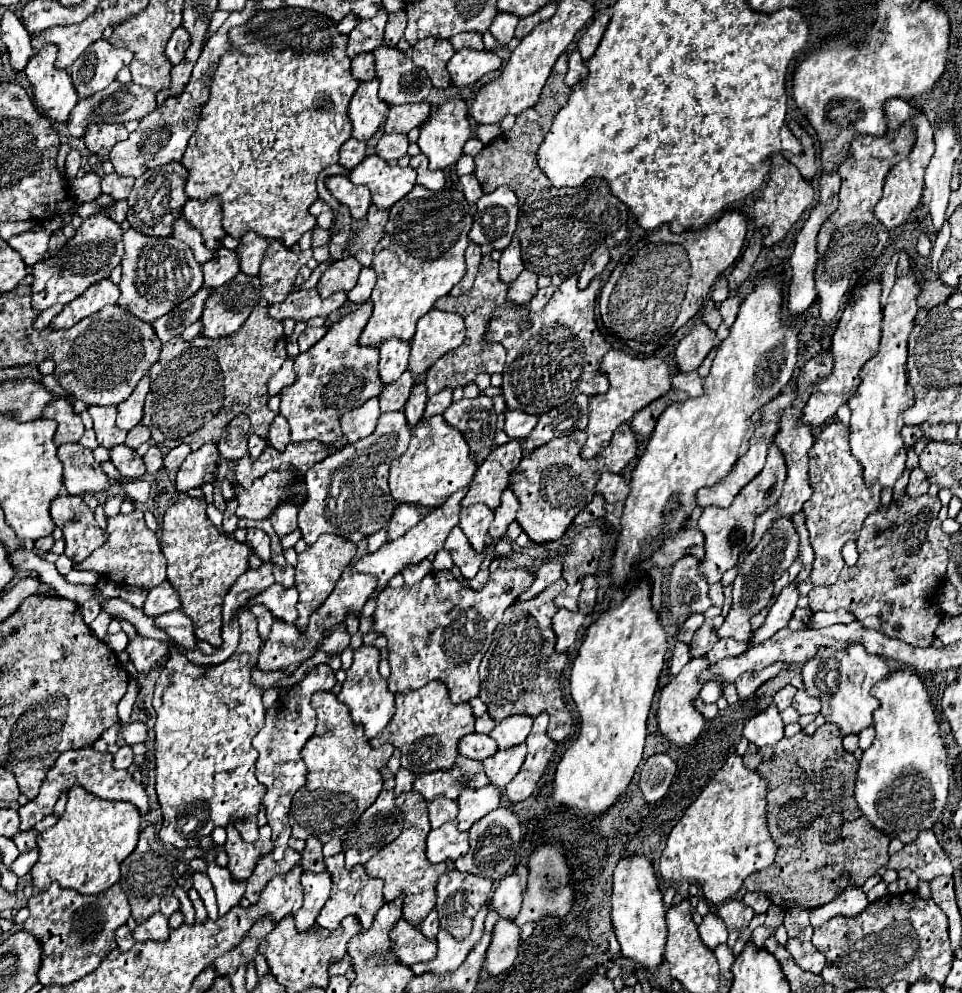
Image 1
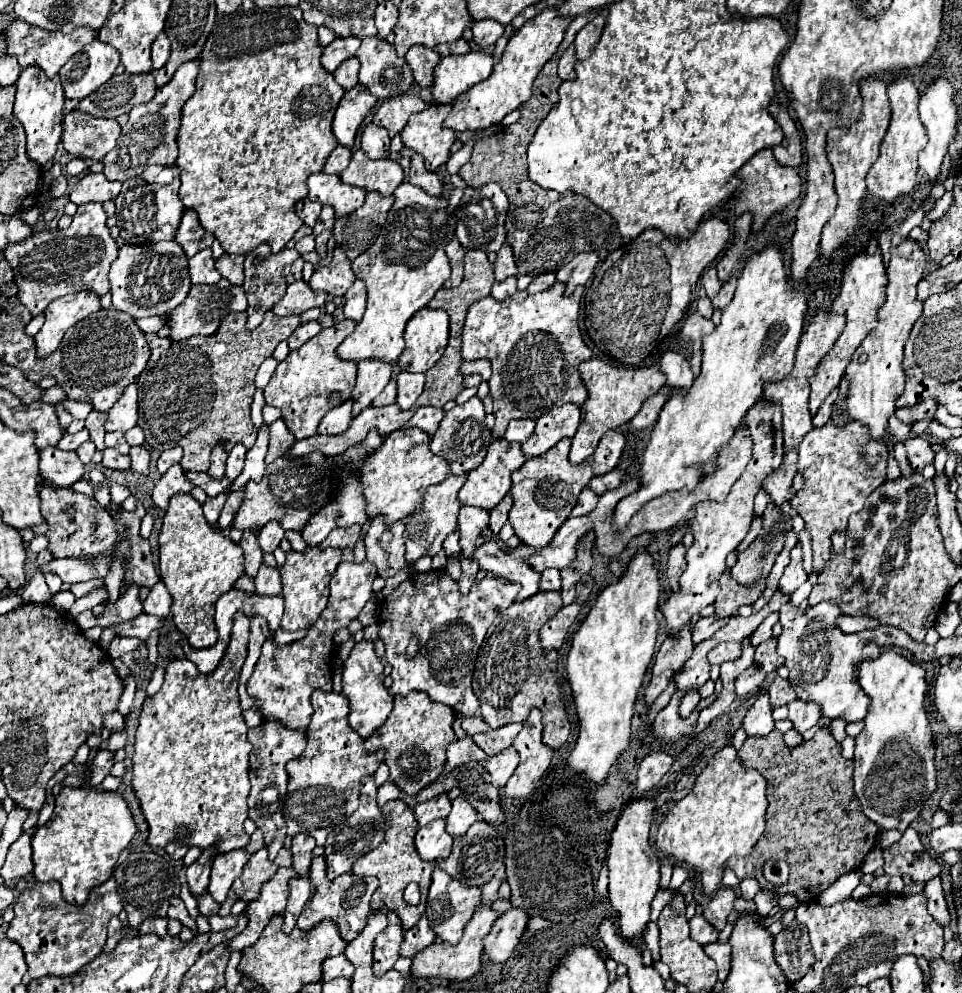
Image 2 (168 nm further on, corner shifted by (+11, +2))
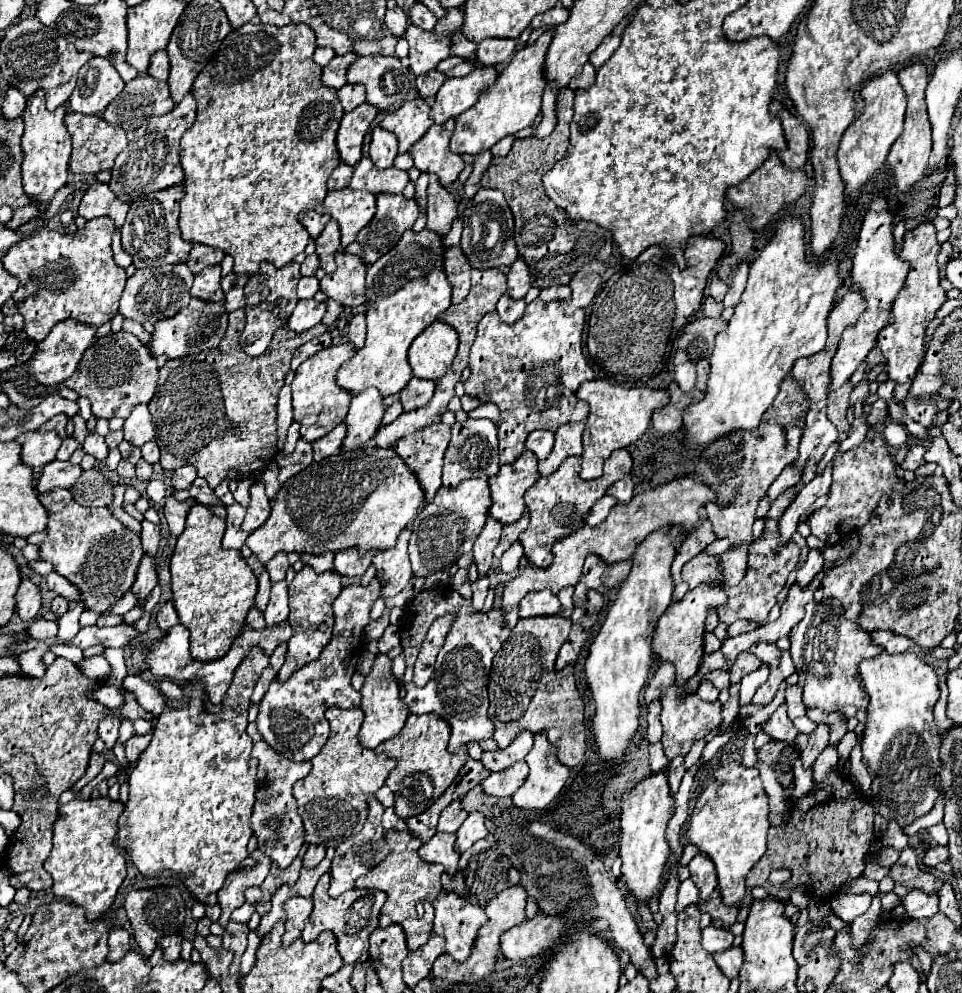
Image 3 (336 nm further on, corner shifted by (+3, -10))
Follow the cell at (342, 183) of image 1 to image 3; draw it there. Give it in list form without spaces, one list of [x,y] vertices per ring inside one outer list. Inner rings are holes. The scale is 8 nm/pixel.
[[[349,187],[329,191],[323,203],[315,207],[317,213],[331,215],[341,229],[341,243],[355,241],[359,229],[363,229],[375,215],[375,195],[367,191],[353,191]]]

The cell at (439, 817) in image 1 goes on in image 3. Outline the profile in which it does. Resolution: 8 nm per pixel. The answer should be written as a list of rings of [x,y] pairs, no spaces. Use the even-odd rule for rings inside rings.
[[[455,799],[439,817],[439,823],[437,823],[437,831],[443,831],[443,833],[455,833],[461,823],[467,819],[467,813],[463,811],[461,807],[461,801]]]

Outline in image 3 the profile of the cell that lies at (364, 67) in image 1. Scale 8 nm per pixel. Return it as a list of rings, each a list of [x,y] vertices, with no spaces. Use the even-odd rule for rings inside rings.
[[[347,83],[337,91],[337,97],[339,97],[343,109],[351,111],[351,109],[355,109],[357,105],[361,105],[365,101],[365,89],[359,83]]]

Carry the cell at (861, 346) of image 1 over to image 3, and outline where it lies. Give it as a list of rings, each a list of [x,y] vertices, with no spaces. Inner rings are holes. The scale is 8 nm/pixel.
[[[879,195],[873,199],[869,213],[865,215],[859,243],[855,249],[855,257],[853,257],[853,269],[851,269],[853,283],[859,289],[861,297],[865,299],[865,313],[859,317],[859,321],[855,325],[851,325],[851,329],[843,331],[837,353],[831,361],[831,381],[827,387],[829,393],[849,381],[849,377],[855,373],[855,369],[865,361],[869,351],[875,347],[879,331],[891,323],[893,301],[899,295],[899,291],[903,289],[905,277],[909,273],[909,265],[905,261],[901,261],[893,249],[895,249],[895,241],[893,241],[891,215],[887,211],[885,197]]]

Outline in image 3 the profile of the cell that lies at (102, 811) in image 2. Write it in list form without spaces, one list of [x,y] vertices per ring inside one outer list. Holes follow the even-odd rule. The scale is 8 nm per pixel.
[[[109,797],[103,799],[73,799],[71,803],[59,807],[59,819],[53,825],[53,849],[45,861],[45,871],[53,877],[53,895],[73,905],[79,905],[87,913],[87,921],[99,919],[111,905],[125,879],[125,851],[117,845],[117,819],[123,813],[125,805],[121,801],[113,801]]]

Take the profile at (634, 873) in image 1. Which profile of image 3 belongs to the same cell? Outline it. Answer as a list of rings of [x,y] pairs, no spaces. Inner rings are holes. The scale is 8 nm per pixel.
[[[663,771],[651,775],[649,779],[643,779],[637,783],[631,791],[627,791],[621,799],[623,813],[621,813],[621,873],[625,879],[625,885],[631,893],[631,897],[639,903],[649,903],[651,897],[663,889],[665,881],[665,863],[669,857],[669,845],[665,841],[665,827],[669,817],[675,811],[673,797],[669,793],[667,777]]]

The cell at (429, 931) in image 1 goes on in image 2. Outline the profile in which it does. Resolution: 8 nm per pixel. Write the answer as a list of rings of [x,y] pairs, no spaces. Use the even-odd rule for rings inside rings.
[[[421,917],[415,927],[411,927],[409,931],[405,931],[405,937],[403,937],[403,943],[401,943],[401,951],[399,953],[403,957],[413,957],[417,951],[425,949],[433,941],[435,941],[435,933],[429,927],[427,917]]]

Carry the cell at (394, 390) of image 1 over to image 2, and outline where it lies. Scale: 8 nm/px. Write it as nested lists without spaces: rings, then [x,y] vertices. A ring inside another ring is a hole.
[[[391,379],[389,385],[383,389],[383,393],[381,393],[379,397],[375,397],[373,407],[385,407],[385,405],[391,405],[391,403],[395,403],[395,397],[397,397],[397,385],[395,385],[395,381]]]

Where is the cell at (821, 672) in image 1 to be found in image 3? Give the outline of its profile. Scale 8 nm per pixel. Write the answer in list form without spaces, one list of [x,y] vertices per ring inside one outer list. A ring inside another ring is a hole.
[[[831,599],[821,603],[811,601],[805,607],[805,617],[791,629],[791,657],[799,675],[799,687],[803,689],[803,703],[807,709],[821,709],[833,713],[841,705],[855,705],[857,709],[869,707],[869,695],[859,677],[859,663],[883,653],[877,645],[871,645],[869,633],[859,629],[857,623],[843,619],[843,609]]]

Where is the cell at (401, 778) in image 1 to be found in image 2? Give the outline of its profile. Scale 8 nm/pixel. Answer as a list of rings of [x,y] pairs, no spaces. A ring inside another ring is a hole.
[[[389,781],[387,783],[383,783],[381,787],[379,787],[379,791],[377,791],[377,805],[381,807],[381,805],[385,805],[387,801],[393,801],[393,799],[401,799],[403,795],[399,793],[399,787],[397,785],[391,785]]]

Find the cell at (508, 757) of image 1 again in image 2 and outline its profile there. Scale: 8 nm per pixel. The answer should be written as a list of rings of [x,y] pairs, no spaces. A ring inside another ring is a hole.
[[[507,747],[499,755],[485,757],[481,761],[481,765],[491,773],[491,779],[493,779],[491,783],[497,787],[503,787],[519,765],[519,753],[515,751],[515,747]]]

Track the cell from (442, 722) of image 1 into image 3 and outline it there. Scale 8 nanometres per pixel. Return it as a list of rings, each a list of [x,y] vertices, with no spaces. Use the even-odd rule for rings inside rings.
[[[435,713],[409,715],[401,733],[375,749],[375,753],[383,753],[389,759],[397,761],[395,769],[389,773],[385,783],[395,795],[395,813],[399,817],[407,819],[429,809],[441,797],[441,793],[451,785],[451,781],[457,777],[459,769],[463,767],[463,761],[467,761],[465,747],[457,749],[455,753],[447,751],[449,731],[451,731],[449,723],[443,717],[437,717]]]

